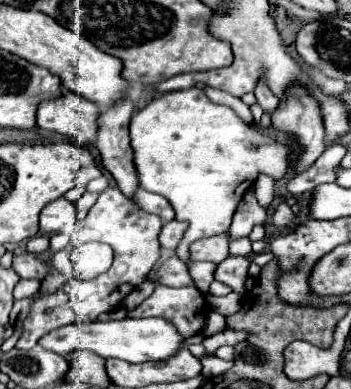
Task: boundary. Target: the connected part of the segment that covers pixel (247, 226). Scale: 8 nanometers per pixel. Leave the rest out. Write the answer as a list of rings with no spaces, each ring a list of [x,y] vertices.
[[[251,189],[243,195],[237,211],[235,211],[235,217],[233,217],[233,223],[229,227],[229,241],[235,241],[235,239],[241,239],[241,237],[249,237],[253,225],[263,225],[267,213],[265,209],[257,203],[255,199],[255,193],[251,193]]]

